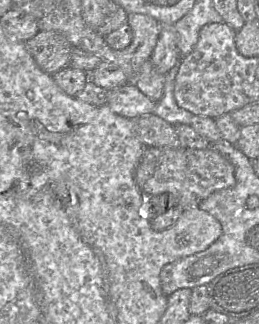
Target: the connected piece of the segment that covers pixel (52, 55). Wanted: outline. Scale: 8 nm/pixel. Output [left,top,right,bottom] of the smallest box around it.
[24,31,73,75]

